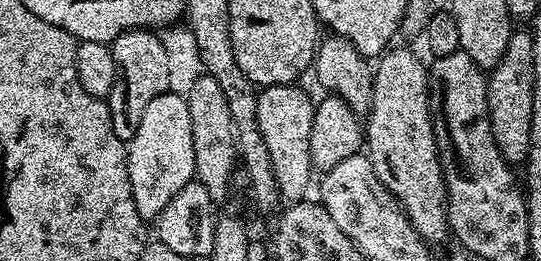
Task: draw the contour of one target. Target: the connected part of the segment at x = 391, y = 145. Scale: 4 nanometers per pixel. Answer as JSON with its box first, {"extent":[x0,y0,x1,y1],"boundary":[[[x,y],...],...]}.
{"extent":[365,47,449,245],"boundary":[[[397,47],[388,50],[374,68],[371,111],[365,116],[365,154],[371,160],[381,185],[385,185],[385,189],[389,189],[389,193],[399,202],[413,229],[417,229],[417,233],[427,244],[436,245],[435,243],[443,243],[449,239],[447,176],[441,162],[441,151],[439,155],[439,147],[435,144],[435,127],[431,124],[433,103],[429,98],[429,67],[413,52]]]}

